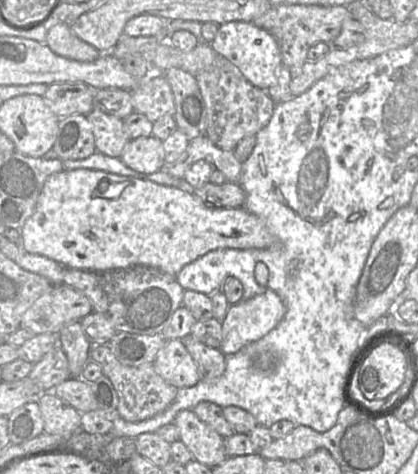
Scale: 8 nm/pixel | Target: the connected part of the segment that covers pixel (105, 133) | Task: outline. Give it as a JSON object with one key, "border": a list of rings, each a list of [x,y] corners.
{"border":[[[95,109],[86,116],[92,124],[96,151],[119,158],[130,141],[124,131],[123,120]]]}

